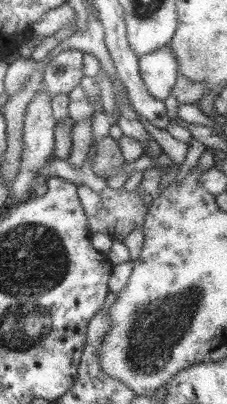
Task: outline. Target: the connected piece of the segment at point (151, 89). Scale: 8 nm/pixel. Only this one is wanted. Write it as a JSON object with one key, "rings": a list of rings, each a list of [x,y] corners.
{"rings":[[[168,46],[139,57],[139,73],[147,91],[157,101],[164,101],[172,94],[177,81],[178,62]]]}

